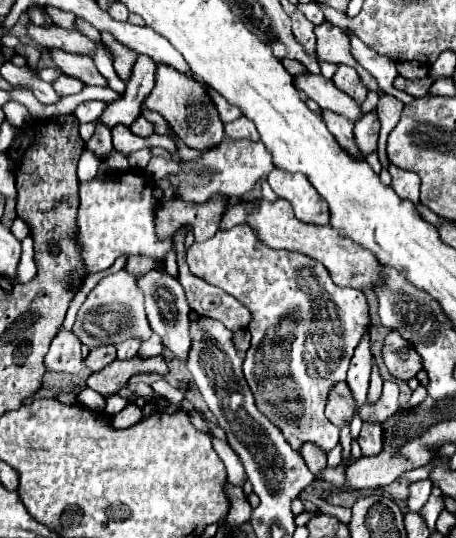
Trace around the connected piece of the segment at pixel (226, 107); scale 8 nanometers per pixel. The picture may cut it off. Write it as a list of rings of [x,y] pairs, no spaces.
[[[208,90],[208,94],[212,96],[212,102],[216,104],[216,108],[218,108],[220,118],[222,118],[224,124],[226,124],[226,122],[232,122],[232,120],[236,120],[236,118],[242,116],[240,108],[238,108],[238,106],[230,106],[230,104],[226,102],[226,98],[222,98],[216,90]]]

